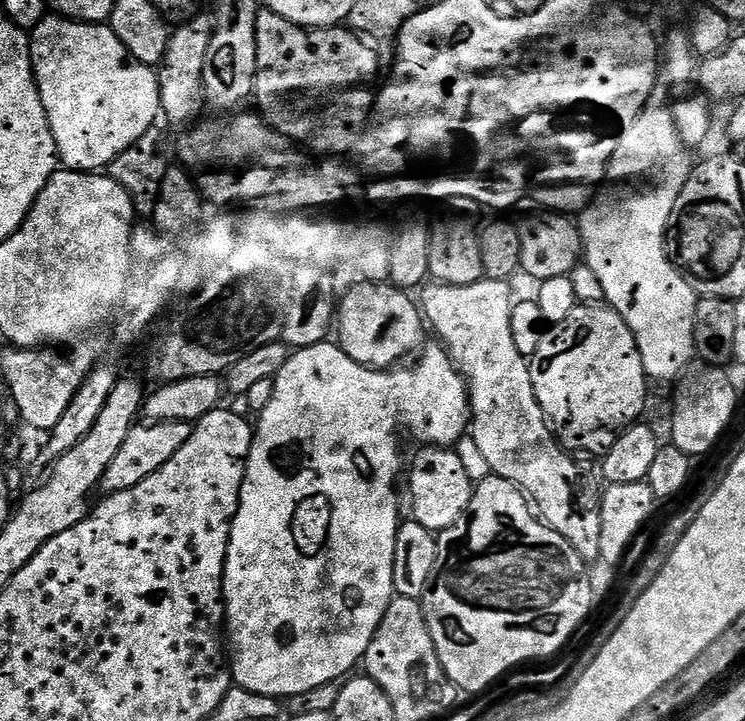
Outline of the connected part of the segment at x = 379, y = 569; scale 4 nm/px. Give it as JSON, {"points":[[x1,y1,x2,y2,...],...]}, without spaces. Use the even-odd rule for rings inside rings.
{"points":[[325,342,315,344,309,348,297,348,291,353,286,362,286,366,282,366,282,370,276,375,274,380,274,394,270,398,266,410,258,413,258,419,255,421,254,431,252,434,252,445,250,446,250,454,248,461,244,464,244,481,242,482,242,490,240,491,240,509,232,523,230,530,230,542,228,543,228,553,226,554,226,562,224,563,224,614,226,617,226,640,230,645,230,671,233,681,239,687,246,690,254,690,254,694,266,694,267,696,275,696,277,698,287,698,292,695,304,694,306,691,314,690,315,687,325,686,327,683,334,682,335,679,345,679,353,671,352,667,359,665,363,661,366,650,370,646,370,642,376,637,378,626,382,622,382,618,386,614,386,610,390,606,390,602,394,599,394,546,396,545,396,530,400,527,402,520,398,516,398,510,395,506,395,478,402,472,400,467,400,440,396,435,399,432,413,432,418,439,424,440,425,445,435,446,438,448,447,448,455,446,470,428,470,409,468,407,468,386,463,376,456,371,448,353,444,351,439,343,432,342,419,353,417,362,413,368,404,369,404,366,393,366,383,370,379,368,368,368,364,364,354,362,342,351,339,343]]}

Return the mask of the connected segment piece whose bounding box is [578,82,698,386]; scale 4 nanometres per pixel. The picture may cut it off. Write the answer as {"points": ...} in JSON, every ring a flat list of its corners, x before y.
{"points":[[658,82,642,114,638,114,638,118,634,118,634,122,630,122,618,138,618,150,614,150,608,161,608,185,597,191,592,203,578,216,580,237,584,239,583,263,594,270,606,303,622,314,622,322,630,326,634,342,638,342,638,354,642,354,644,372,653,385,675,385,696,356,694,310,698,297,679,267,670,259,669,249,668,252,664,249,664,235,670,232,678,194,682,194,682,186,686,186,693,167,693,153,682,142,674,122,668,88,664,82]]}

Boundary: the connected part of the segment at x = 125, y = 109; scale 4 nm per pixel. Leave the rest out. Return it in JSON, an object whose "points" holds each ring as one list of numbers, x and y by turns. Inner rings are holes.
{"points":[[59,14,45,15,44,20,38,22,36,28,31,29,30,54,32,55,32,69,38,86,38,94,42,98,42,106,46,106,46,118,50,122,50,130,54,134,56,155,59,163,65,169,85,174,99,173,101,170,107,169,120,154,134,146,157,123,158,117,162,112,160,107,160,77,157,69,138,62,138,58,134,58,130,54,130,50,126,50,126,46,122,46,118,34,114,34,114,30,107,23,85,24,82,20,70,20,67,16]]}

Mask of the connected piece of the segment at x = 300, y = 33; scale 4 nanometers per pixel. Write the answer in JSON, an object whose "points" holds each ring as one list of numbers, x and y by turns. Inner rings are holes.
{"points":[[264,10,256,13,256,41,258,70,254,104,260,107,257,108,259,115,264,117,266,123,292,141,293,145,313,148,332,158,343,157,343,152,351,148,353,151,370,123,374,89,377,87,376,75,382,72,375,47,347,27,302,28,278,14]]}

